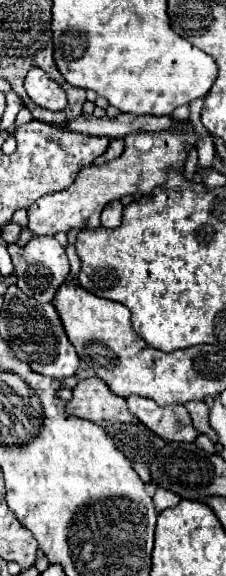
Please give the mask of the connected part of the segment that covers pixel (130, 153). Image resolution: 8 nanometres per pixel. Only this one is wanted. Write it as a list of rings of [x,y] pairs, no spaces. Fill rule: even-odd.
[[[192,130],[188,134],[152,132],[150,138],[154,140],[154,144],[148,152],[140,152],[134,146],[134,138],[136,136],[132,136],[132,134],[128,134],[124,138],[126,148],[124,148],[120,158],[106,162],[102,166],[82,168],[70,188],[36,200],[36,204],[32,204],[28,208],[28,226],[26,228],[32,232],[32,236],[34,238],[36,236],[54,236],[56,232],[68,232],[72,228],[96,228],[96,226],[100,226],[100,212],[108,202],[118,200],[126,194],[150,194],[156,186],[164,184],[166,170],[170,166],[176,166],[176,168],[184,166],[186,148],[190,144],[192,146],[196,144]]]

